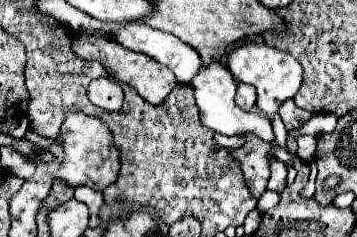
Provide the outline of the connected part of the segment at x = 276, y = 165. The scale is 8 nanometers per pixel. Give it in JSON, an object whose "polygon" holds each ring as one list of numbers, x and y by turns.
{"polygon":[[273,160,271,162,271,178,269,178,267,188,283,192,285,184,287,184,287,164,281,160]]}

